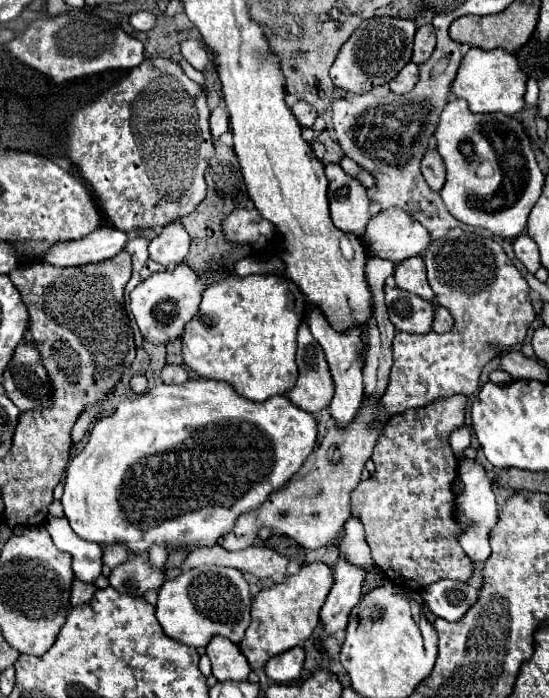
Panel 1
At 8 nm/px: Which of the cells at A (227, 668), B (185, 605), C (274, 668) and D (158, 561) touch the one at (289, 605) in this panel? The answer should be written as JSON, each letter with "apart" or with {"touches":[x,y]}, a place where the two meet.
{"A":{"touches":[245,656]},"B":{"touches":[249,623]},"C":{"touches":[280,653]},"D":"apart"}

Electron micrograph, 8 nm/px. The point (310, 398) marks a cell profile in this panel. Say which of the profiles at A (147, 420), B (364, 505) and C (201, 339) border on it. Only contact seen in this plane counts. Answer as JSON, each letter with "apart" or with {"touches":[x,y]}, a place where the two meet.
{"A":{"touches":[300,407]},"B":"apart","C":{"touches":[295,356]}}

